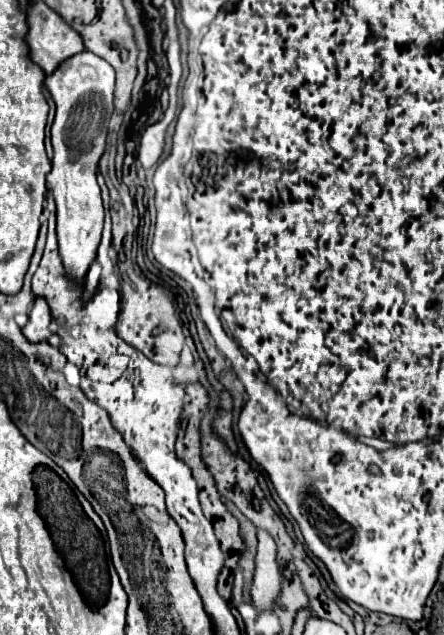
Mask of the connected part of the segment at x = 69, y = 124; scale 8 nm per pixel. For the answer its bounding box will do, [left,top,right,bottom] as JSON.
[43,50,115,286]

